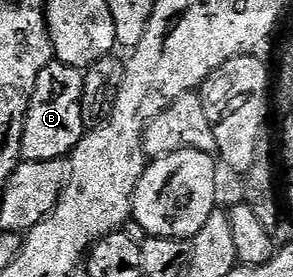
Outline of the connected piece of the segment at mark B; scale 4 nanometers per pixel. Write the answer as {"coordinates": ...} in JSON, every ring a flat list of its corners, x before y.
{"coordinates":[[52,59,45,70,37,77,37,86,33,86,33,98,23,127,21,138,22,159,33,162,49,162,70,157,71,152,85,135,81,118,81,90,83,72,80,69]]}

